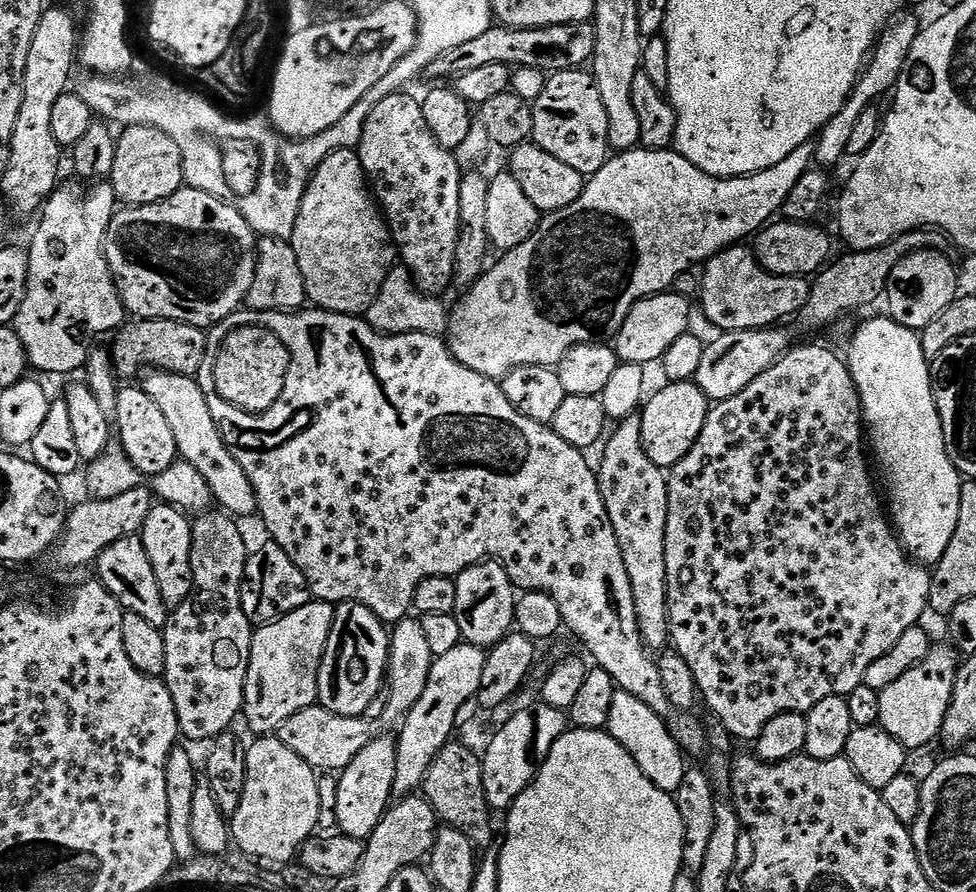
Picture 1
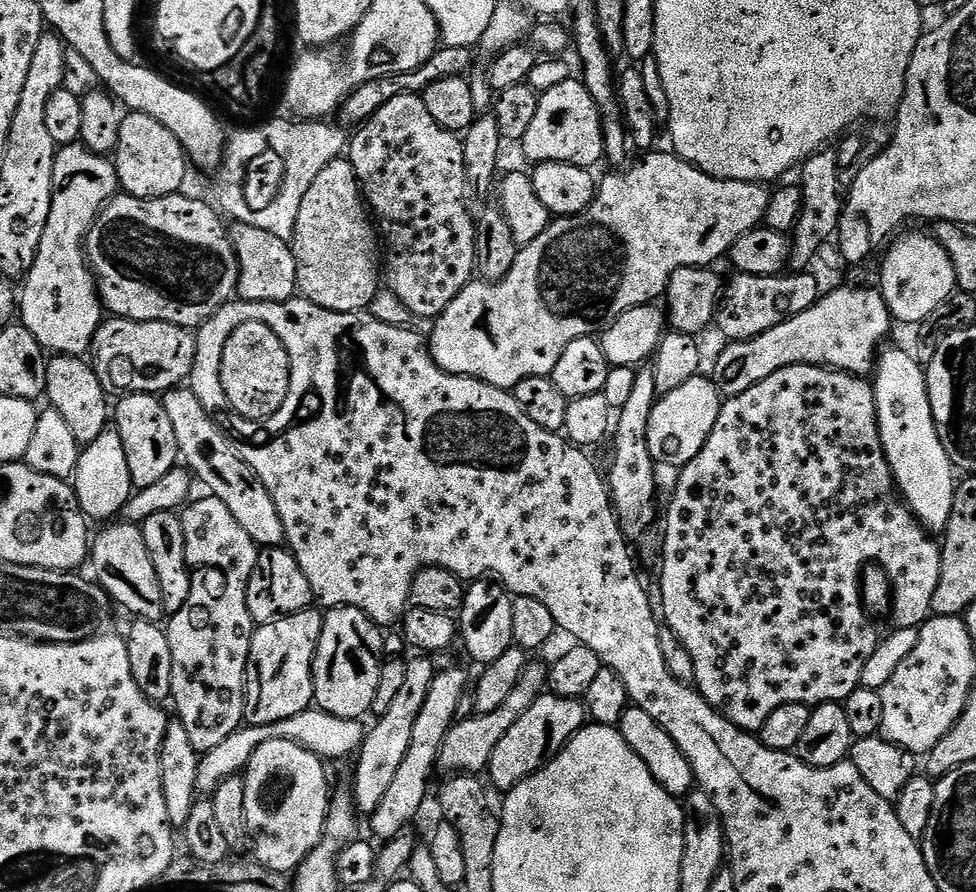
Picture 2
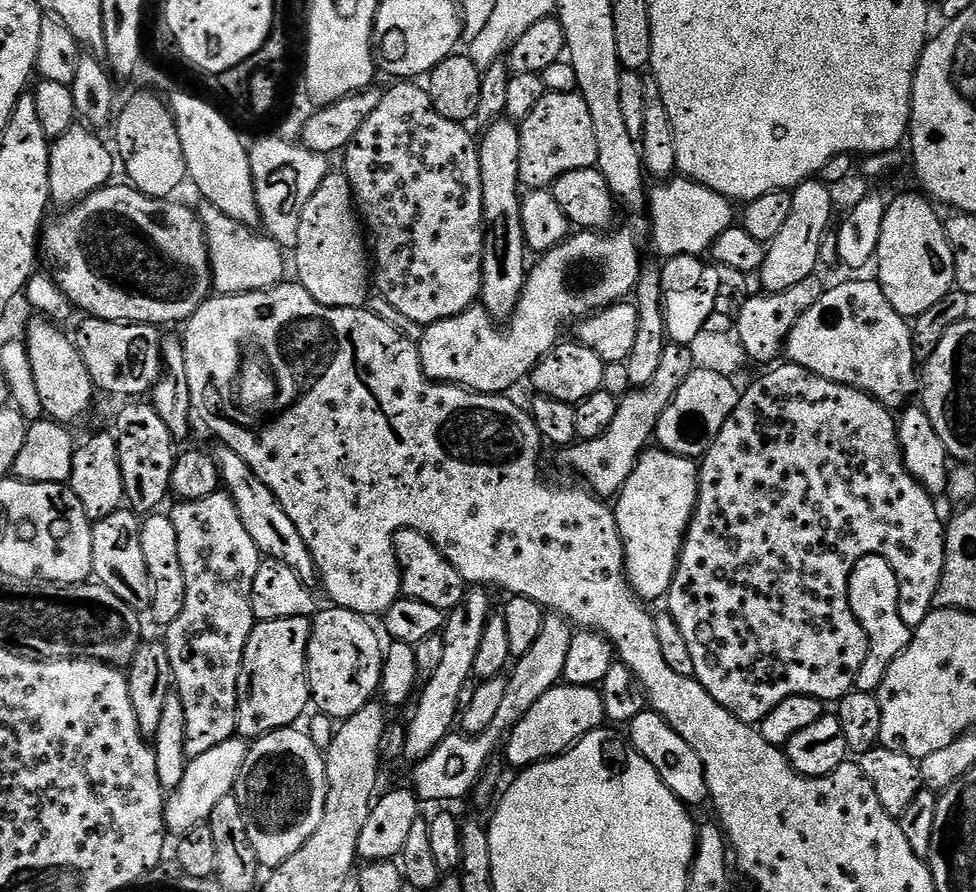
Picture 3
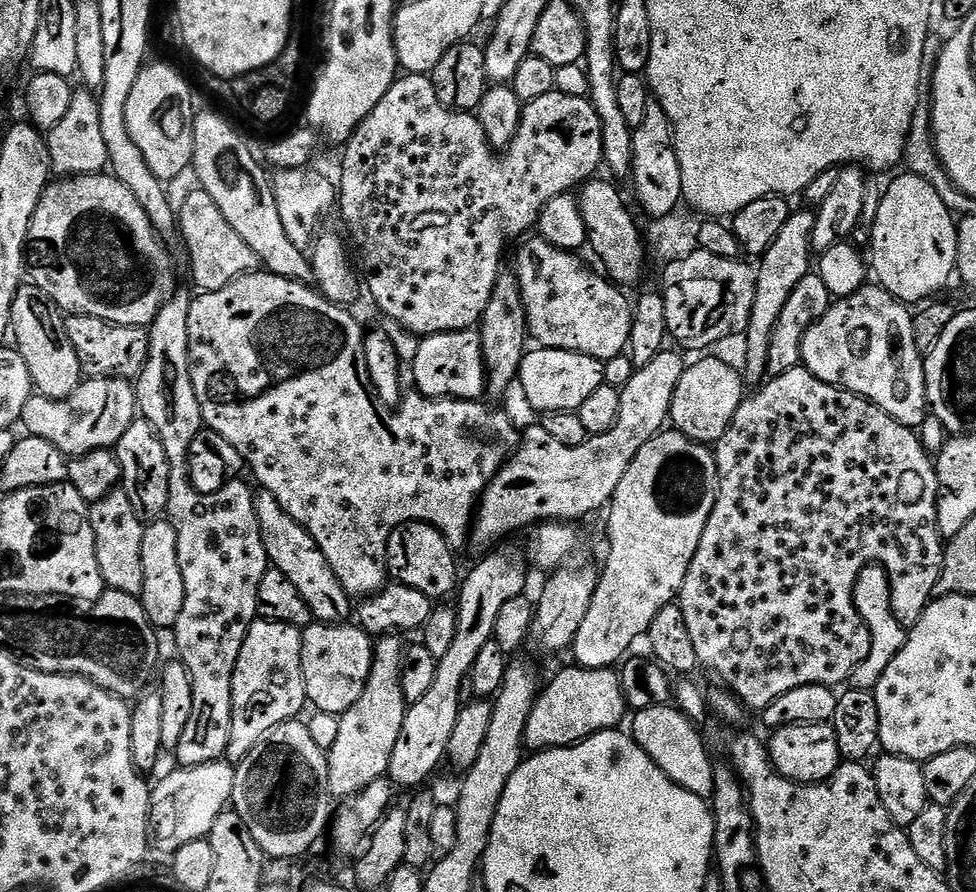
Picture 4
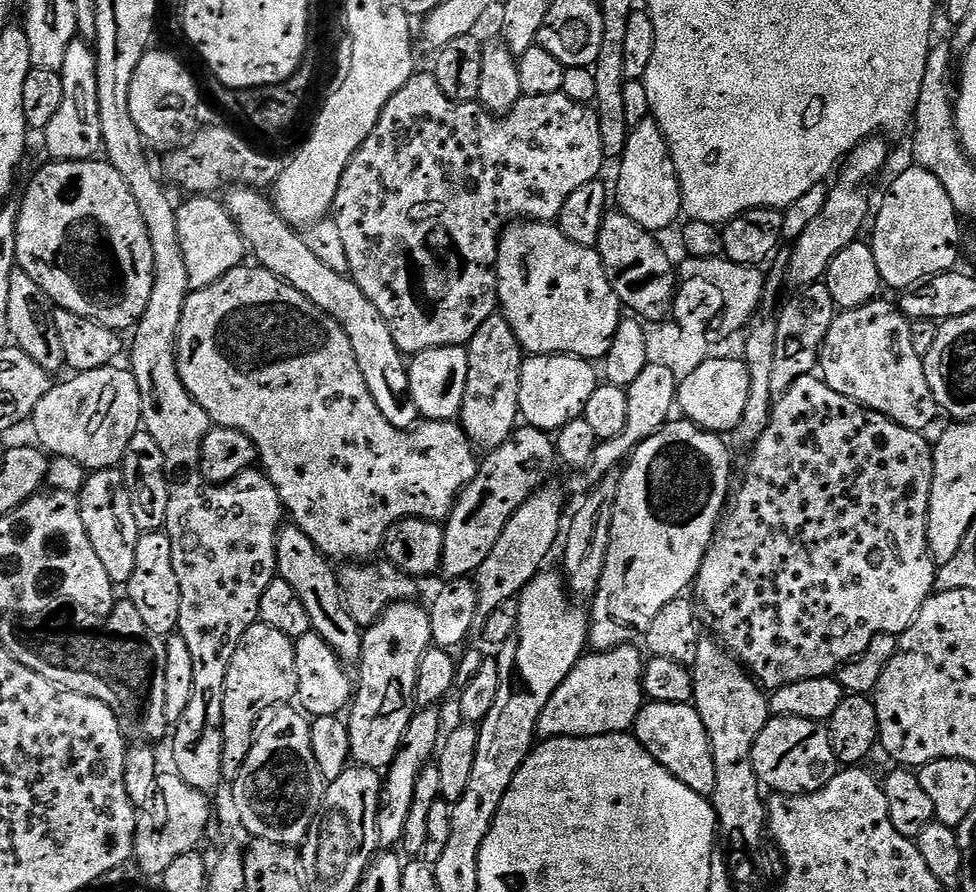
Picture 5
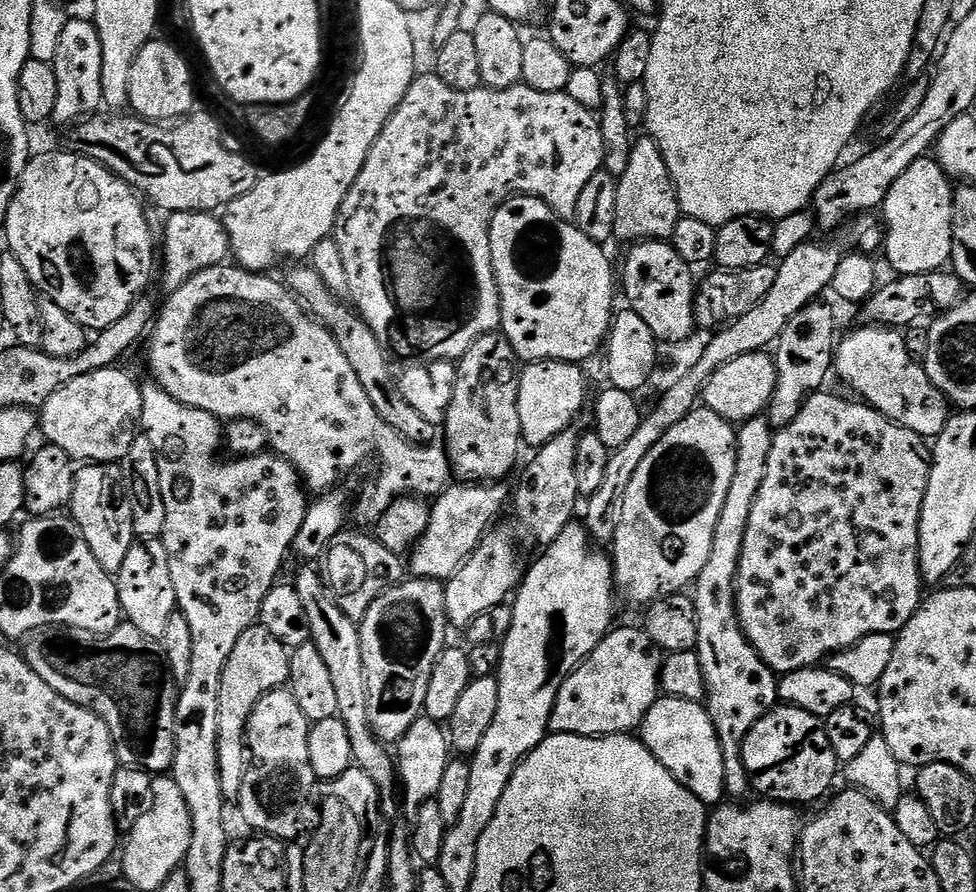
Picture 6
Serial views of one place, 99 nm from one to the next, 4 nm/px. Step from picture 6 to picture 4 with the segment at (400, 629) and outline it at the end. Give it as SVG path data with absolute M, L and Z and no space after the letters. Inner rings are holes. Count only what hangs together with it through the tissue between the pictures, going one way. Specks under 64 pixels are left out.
M396 634L379 637L375 641L372 650L372 669L370 678L366 682L366 690L362 690L362 698L350 706L338 722L338 738L332 748L327 749L328 758L328 790L337 801L343 802L358 795L370 782L387 777L390 766L390 754L394 754L394 742L398 742L398 734L402 734L402 722L404 714L410 705L402 694L402 666L404 665L404 653L406 644L403 644L401 637Z

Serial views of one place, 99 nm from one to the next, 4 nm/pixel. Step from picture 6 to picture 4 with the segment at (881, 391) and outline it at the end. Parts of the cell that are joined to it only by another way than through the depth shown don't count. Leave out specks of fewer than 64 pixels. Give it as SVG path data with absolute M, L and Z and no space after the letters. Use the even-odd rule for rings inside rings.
M868 282L849 297L829 304L826 314L822 314L822 318L818 318L818 322L806 330L802 342L803 367L822 382L837 385L855 396L866 398L902 426L919 429L929 419L930 409L924 373L925 357L914 342L912 317L913 313L904 301L893 298L879 283Z

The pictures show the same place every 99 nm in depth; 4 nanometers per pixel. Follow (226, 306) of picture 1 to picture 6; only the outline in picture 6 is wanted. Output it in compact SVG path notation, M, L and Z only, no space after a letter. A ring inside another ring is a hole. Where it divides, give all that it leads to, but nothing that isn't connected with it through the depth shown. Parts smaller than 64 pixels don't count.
M71 150L44 152L41 156L33 155L26 170L22 170L22 178L8 207L2 232L8 239L7 251L12 252L14 258L18 258L18 262L22 262L22 267L26 269L26 274L30 274L30 282L36 287L36 291L58 302L58 306L62 306L62 310L66 310L66 314L70 314L70 318L74 318L86 330L99 330L106 326L114 326L114 322L118 322L118 318L122 318L122 314L126 314L126 310L130 310L130 306L143 297L140 295L147 290L148 283L152 280L152 232L148 229L148 216L144 213L143 207L145 208L145 205L141 197L133 188L125 180L115 176L110 169L103 168L97 160Z

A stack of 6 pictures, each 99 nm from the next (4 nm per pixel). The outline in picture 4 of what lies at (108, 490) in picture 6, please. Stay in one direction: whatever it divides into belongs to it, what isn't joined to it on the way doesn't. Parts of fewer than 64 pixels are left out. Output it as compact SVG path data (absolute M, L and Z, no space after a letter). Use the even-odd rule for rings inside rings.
M122 490L110 491L89 507L88 517L94 526L96 557L105 585L113 592L125 592L139 597L142 590L142 534L145 524L140 521L138 514L134 514L134 506L130 506L130 498L126 498L126 494Z

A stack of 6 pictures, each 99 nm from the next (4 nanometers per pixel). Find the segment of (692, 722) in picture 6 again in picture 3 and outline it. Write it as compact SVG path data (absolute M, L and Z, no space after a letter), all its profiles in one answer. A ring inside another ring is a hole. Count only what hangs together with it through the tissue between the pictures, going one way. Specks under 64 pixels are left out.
M651 710L639 712L627 725L626 736L638 754L642 754L642 758L646 758L646 762L658 770L662 782L670 786L683 804L695 806L709 799L702 758L698 758L694 746L690 746L690 742L686 742L686 738L682 738L682 734L671 728L658 713Z

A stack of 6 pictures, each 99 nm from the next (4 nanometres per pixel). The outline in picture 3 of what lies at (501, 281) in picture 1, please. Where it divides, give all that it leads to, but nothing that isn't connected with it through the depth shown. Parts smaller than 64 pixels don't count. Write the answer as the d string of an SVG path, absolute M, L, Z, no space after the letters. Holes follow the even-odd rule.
M672 178L651 189L647 211L652 212L652 244L664 255L703 257L711 253L712 243L728 228L733 227L733 201L710 190L705 184L687 178ZM577 231L549 252L543 253L539 257L540 264L531 265L524 293L510 321L512 329L509 330L508 336L483 306L473 306L454 318L427 325L418 343L422 366L429 380L441 384L454 384L467 388L469 392L507 393L507 388L514 387L523 376L525 379L536 363L561 343L560 331L563 330L564 324L579 322L601 312L611 304L621 303L625 298L631 297L635 293L636 283L640 281L640 248L630 233L612 231Z

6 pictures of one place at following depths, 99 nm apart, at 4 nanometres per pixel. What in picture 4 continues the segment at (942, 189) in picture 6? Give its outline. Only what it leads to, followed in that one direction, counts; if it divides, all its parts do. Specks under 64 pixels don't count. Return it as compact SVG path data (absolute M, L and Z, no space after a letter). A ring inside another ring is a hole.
M907 171L901 175L891 177L876 208L870 268L873 273L876 271L880 287L893 298L916 306L935 297L932 295L942 291L951 276L953 279L958 254L957 221L930 182Z

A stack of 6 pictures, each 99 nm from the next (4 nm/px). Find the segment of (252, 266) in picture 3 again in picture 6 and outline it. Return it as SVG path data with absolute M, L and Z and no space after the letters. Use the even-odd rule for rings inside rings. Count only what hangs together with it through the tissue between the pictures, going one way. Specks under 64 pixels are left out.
M173 212L164 224L164 289L165 293L178 290L194 278L202 270L210 270L214 266L225 263L229 259L228 235L224 229L224 221L219 215L210 212Z

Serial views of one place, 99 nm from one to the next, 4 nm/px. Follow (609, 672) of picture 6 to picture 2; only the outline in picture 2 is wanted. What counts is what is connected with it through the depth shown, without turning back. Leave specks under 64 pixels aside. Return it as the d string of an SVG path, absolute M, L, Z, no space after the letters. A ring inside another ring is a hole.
M545 694L540 696L510 730L506 730L502 742L494 746L494 754L490 754L490 762L486 769L487 779L492 779L493 789L501 788L506 794L518 782L534 775L539 768L544 768L555 758L570 741L575 732L579 732L586 724L586 708L579 699L566 696Z

